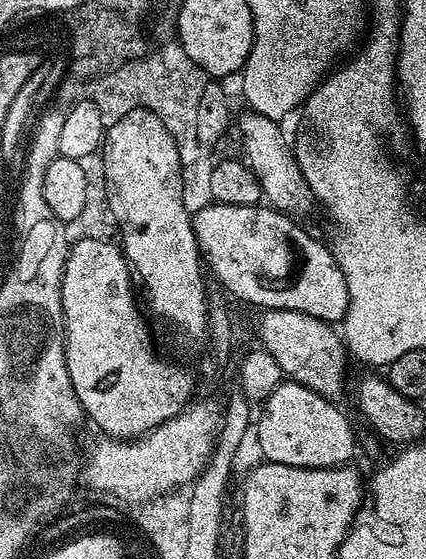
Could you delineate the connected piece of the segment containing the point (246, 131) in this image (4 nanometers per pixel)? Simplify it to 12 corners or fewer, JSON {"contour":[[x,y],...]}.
{"contour":[[248,109],[243,158],[263,202],[310,214],[313,184],[281,124]]}

